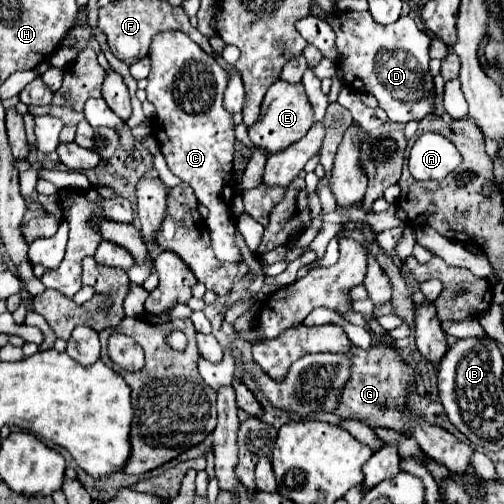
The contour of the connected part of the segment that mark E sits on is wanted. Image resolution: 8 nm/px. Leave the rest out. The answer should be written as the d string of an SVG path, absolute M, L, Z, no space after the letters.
M277 80L263 98L261 118L253 126L249 126L249 140L253 146L265 150L267 154L275 154L283 152L283 148L289 148L293 142L299 142L311 126L313 110L303 84L287 84L285 80Z

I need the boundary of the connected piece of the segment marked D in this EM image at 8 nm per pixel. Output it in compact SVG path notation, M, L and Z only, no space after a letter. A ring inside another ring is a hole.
M315 2L311 14L325 18L337 34L339 66L345 72L345 86L371 92L393 122L407 124L409 120L421 120L433 110L435 94L427 52L431 38L417 28L413 18L401 16L393 24L379 24L369 12L333 12L331 16L323 16ZM409 96L415 96L415 102L409 102Z

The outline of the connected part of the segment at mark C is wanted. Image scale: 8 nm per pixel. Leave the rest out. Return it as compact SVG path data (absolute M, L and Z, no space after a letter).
M179 30L157 34L151 42L149 58L151 58L151 72L147 78L149 84L145 92L147 92L147 100L157 110L153 120L153 134L159 140L167 166L175 176L187 182L193 188L197 200L209 208L209 218L205 222L211 234L211 248L215 256L219 256L219 260L223 262L241 262L241 254L233 244L235 222L233 222L231 204L229 204L235 194L235 178L233 178L233 140L235 140L233 128L235 126L233 126L233 114L227 112L223 106L223 94L227 90L229 76L215 62L213 56L209 56L199 44L195 44L187 34Z

